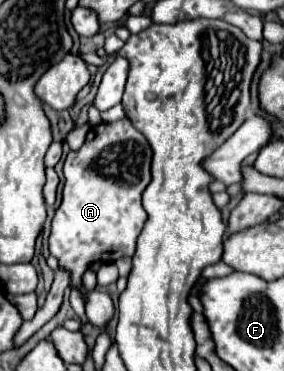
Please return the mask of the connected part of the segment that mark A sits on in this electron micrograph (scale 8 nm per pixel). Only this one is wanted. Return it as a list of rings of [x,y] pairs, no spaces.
[[[129,118],[111,122],[111,124],[101,122],[89,128],[81,150],[69,152],[65,158],[63,200],[59,208],[55,210],[55,216],[51,222],[49,250],[59,260],[59,266],[71,272],[71,286],[79,286],[83,290],[83,296],[87,296],[87,290],[81,286],[81,276],[93,262],[113,262],[121,256],[135,254],[137,238],[147,220],[147,214],[141,206],[141,194],[151,182],[151,158],[153,158],[153,152],[149,142],[145,140],[145,136],[139,134],[139,130],[135,130]]]

